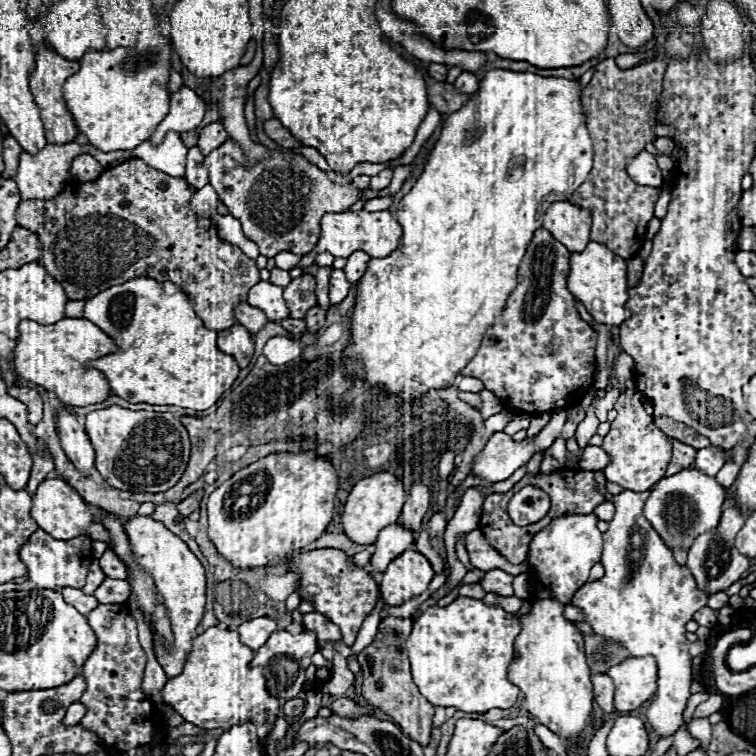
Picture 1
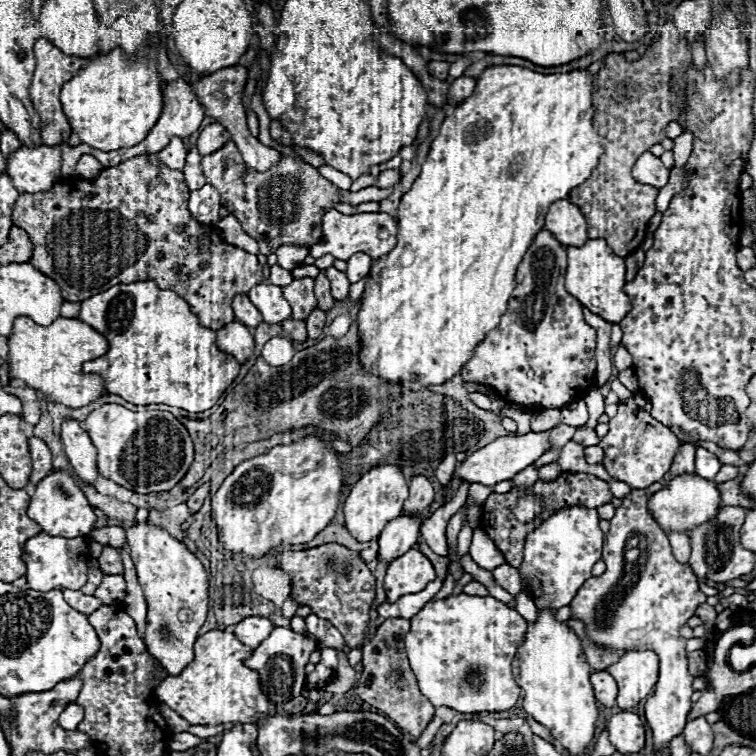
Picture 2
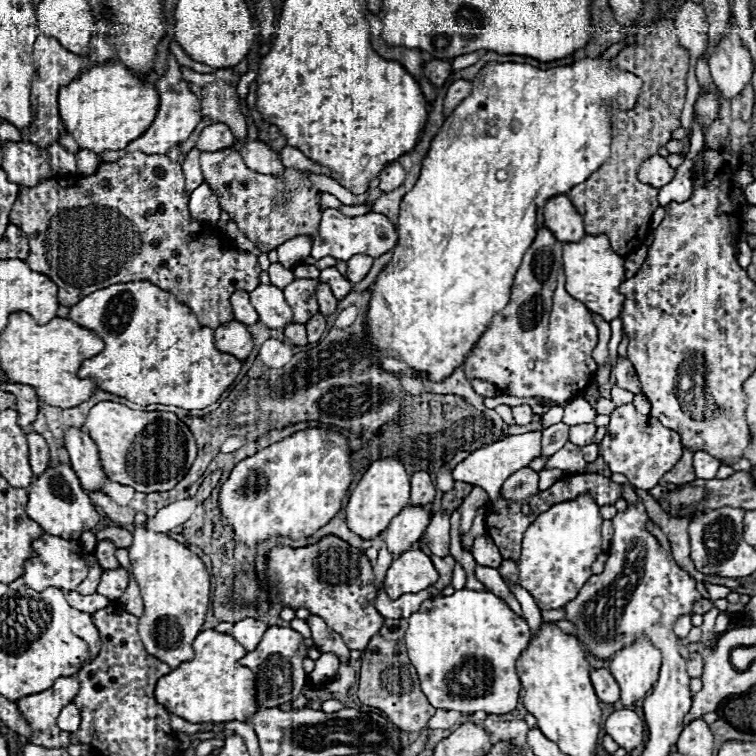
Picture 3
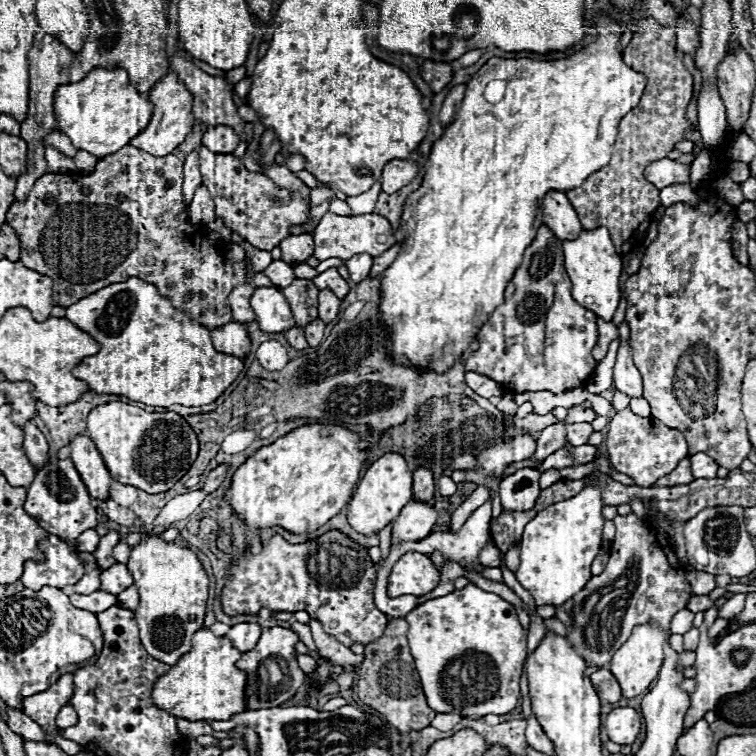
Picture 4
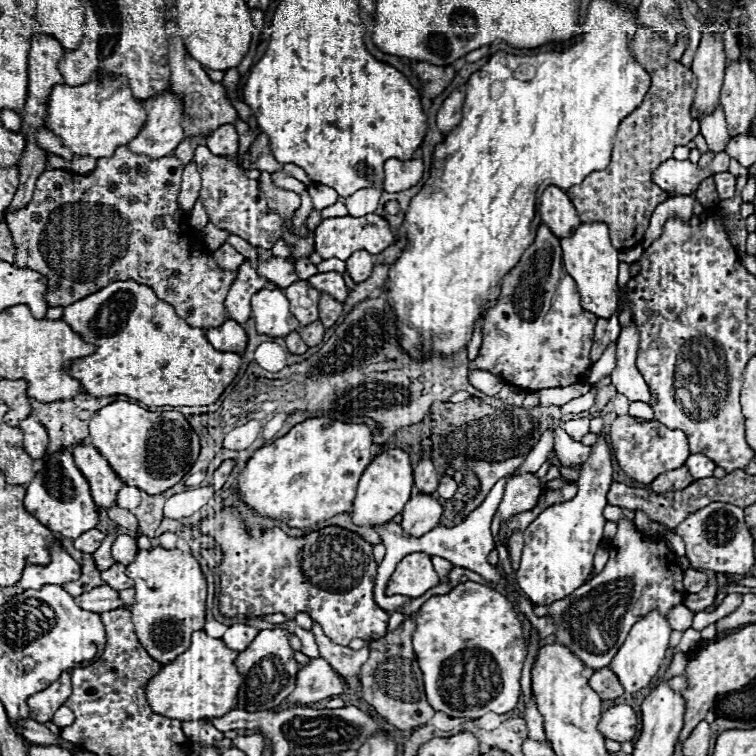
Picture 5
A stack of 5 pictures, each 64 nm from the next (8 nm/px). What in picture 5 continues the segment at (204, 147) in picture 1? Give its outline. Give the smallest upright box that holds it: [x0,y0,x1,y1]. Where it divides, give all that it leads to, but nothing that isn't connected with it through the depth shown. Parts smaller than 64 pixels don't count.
[206,124,238,156]

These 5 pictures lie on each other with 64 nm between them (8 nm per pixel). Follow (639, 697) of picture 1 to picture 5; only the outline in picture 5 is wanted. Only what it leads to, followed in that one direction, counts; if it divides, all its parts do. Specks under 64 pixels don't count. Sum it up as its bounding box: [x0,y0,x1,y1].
[610,612,672,694]

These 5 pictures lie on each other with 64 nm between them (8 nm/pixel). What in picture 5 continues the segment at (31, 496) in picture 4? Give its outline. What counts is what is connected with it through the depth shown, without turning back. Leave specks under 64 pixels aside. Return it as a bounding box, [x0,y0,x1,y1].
[24,450,98,538]

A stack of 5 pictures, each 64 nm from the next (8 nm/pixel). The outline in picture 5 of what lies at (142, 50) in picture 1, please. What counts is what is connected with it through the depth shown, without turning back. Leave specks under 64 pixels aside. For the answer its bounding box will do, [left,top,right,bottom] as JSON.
[46,72,146,158]

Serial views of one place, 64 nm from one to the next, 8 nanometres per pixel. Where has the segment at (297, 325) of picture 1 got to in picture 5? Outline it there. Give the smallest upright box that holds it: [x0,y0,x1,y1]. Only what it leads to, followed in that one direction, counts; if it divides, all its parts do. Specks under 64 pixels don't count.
[286,330,308,354]

